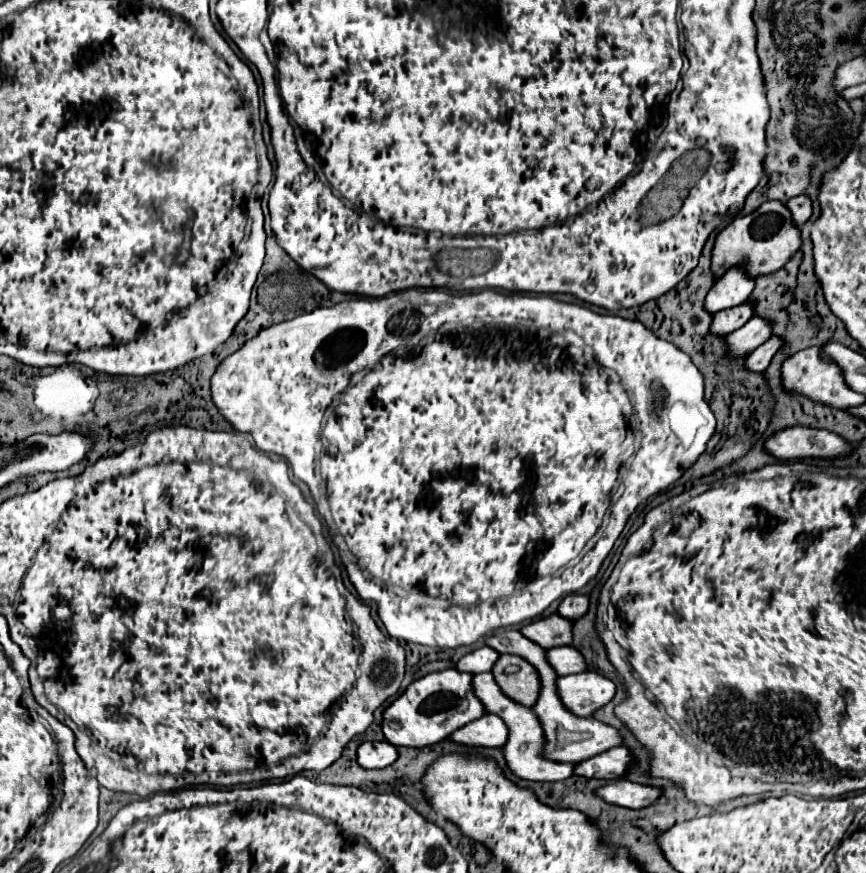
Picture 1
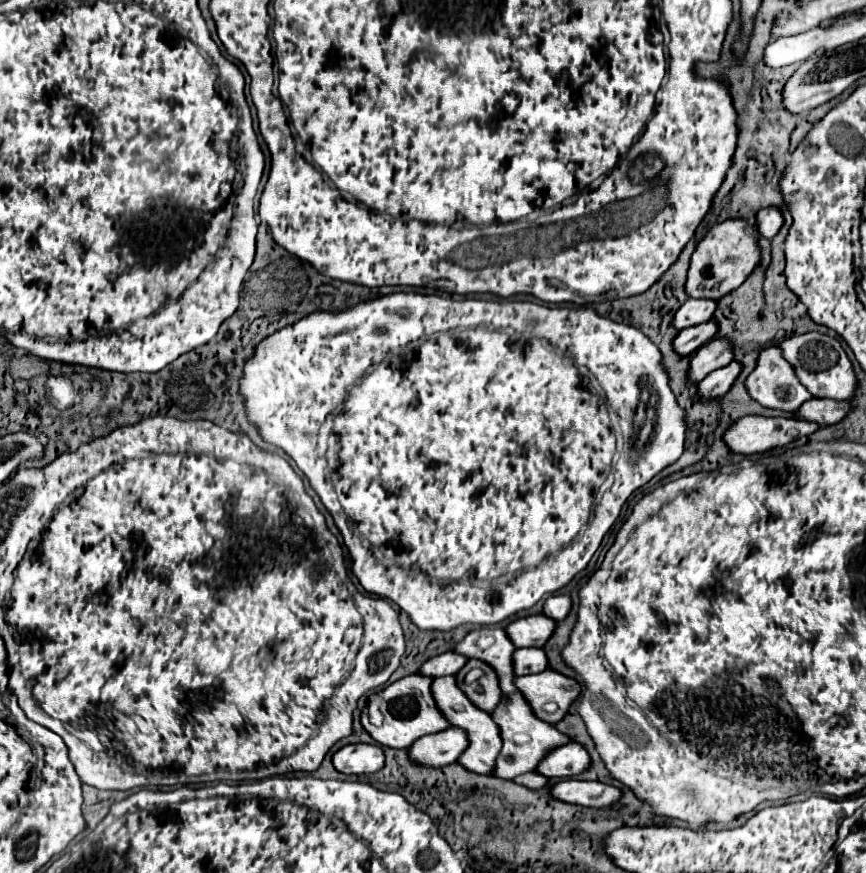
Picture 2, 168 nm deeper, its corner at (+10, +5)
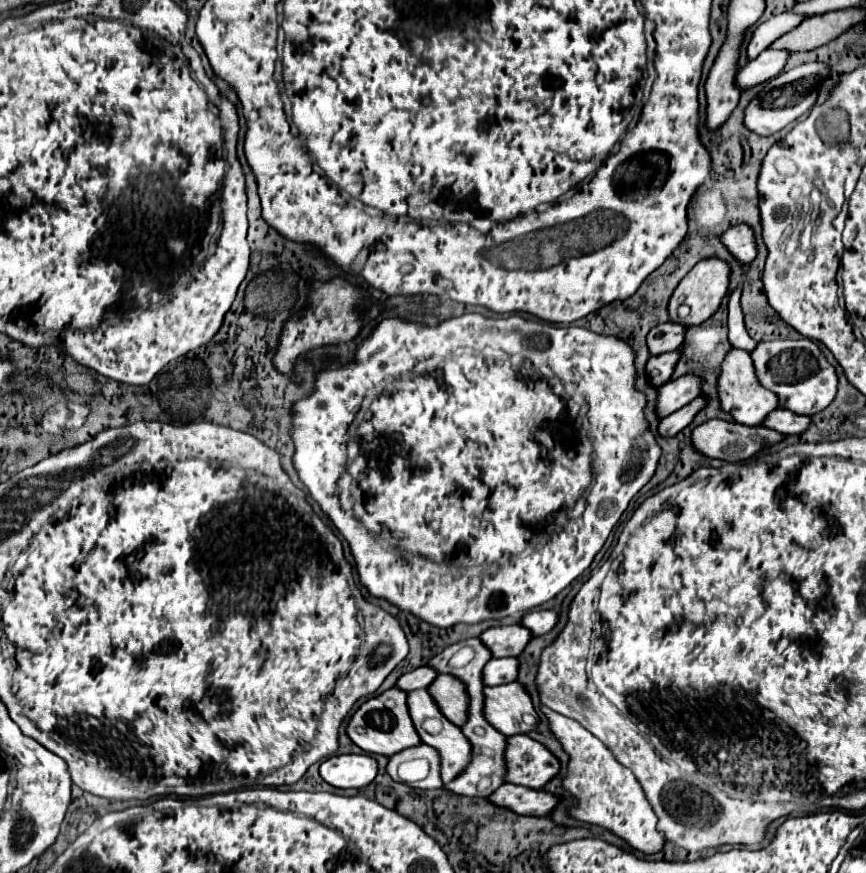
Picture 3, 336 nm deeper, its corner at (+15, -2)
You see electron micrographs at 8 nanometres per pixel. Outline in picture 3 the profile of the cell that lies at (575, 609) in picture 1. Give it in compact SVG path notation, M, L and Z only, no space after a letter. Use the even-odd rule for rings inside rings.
M533 611L533 613L523 615L523 619L521 619L521 625L527 627L533 637L545 635L547 631L553 629L555 623L557 623L557 613L555 611Z

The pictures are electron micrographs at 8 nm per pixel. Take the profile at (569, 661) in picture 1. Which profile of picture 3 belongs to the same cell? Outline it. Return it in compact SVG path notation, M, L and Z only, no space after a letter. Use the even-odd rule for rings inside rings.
M515 657L489 659L485 669L483 669L483 681L487 687L511 683L517 679L517 667L519 667L519 663Z

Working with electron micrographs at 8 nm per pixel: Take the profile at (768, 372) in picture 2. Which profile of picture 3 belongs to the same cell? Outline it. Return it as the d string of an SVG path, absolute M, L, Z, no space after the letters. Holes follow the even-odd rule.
M731 349L729 355L725 355L725 359L721 363L721 373L717 379L717 393L719 393L721 409L725 413L729 413L741 425L761 425L763 419L773 409L777 409L777 403L779 403L777 395L773 395L771 391L767 391L765 387L759 385L759 381L755 379L751 355L741 349Z

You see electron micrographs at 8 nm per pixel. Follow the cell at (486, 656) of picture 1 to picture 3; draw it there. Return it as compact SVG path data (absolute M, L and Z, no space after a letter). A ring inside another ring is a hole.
M425 665L425 667L419 667L419 669L415 669L415 671L409 671L409 673L401 675L401 677L397 679L395 687L409 693L409 691L415 691L415 689L421 689L421 687L429 687L435 677L437 677L437 671Z

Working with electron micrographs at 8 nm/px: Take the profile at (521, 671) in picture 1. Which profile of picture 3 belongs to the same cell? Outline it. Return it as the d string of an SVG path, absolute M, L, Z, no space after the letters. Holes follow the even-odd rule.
M437 675L427 691L437 703L439 711L445 715L445 719L449 719L453 725L461 725L467 721L465 711L469 705L469 697L459 679L455 679L453 675Z

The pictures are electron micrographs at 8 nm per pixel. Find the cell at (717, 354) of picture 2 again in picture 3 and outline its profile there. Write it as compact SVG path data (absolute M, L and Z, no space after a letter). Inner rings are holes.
M683 375L675 381L667 381L659 389L657 403L655 403L655 415L663 419L669 413L675 413L677 409L685 407L699 395L699 387L701 387L701 379L693 375Z

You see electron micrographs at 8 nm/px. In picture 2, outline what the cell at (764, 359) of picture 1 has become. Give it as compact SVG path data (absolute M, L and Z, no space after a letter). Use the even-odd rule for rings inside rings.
M734 360L734 362L730 362L728 366L710 372L710 374L698 384L698 390L702 392L700 396L706 400L706 396L710 396L710 398L714 396L714 398L716 398L716 396L726 394L726 392L730 390L730 386L734 384L734 380L738 378L740 370L742 370L742 364Z

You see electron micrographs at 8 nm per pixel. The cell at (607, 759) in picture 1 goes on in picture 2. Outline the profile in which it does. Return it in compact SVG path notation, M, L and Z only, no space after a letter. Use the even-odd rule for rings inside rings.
M570 742L562 748L552 750L546 760L538 764L538 772L546 778L570 778L582 774L590 766L590 756L586 748L578 742Z

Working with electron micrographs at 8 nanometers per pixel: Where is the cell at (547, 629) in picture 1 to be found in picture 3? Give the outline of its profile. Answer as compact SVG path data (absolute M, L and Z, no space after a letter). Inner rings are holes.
M523 625L511 627L491 627L479 635L479 639L489 647L493 657L517 657L531 639L531 631Z

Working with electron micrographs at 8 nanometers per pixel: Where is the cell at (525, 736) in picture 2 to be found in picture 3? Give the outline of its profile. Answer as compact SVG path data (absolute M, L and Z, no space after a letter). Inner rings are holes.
M471 693L469 695L469 709L467 709L467 723L461 727L461 731L465 731L465 737L469 737L469 743L473 747L473 759L469 761L469 767L465 767L465 771L461 771L461 775L457 775L457 779L453 779L453 783L443 785L447 791L453 791L455 795L465 795L465 797L487 797L491 795L505 777L505 759L503 759L503 751L505 751L505 735L501 735L499 731L495 731L485 719L483 719L483 695L481 693Z

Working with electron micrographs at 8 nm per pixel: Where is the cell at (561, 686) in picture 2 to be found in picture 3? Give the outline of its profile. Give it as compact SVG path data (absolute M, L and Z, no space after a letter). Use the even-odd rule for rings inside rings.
M521 683L497 685L483 689L483 711L491 727L497 727L503 735L517 735L535 729L539 717L535 713L531 697Z

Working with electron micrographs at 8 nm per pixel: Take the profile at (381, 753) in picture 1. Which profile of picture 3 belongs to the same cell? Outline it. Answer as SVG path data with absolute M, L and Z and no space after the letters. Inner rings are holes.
M337 755L319 765L319 775L337 789L359 789L375 779L377 761L369 755Z

